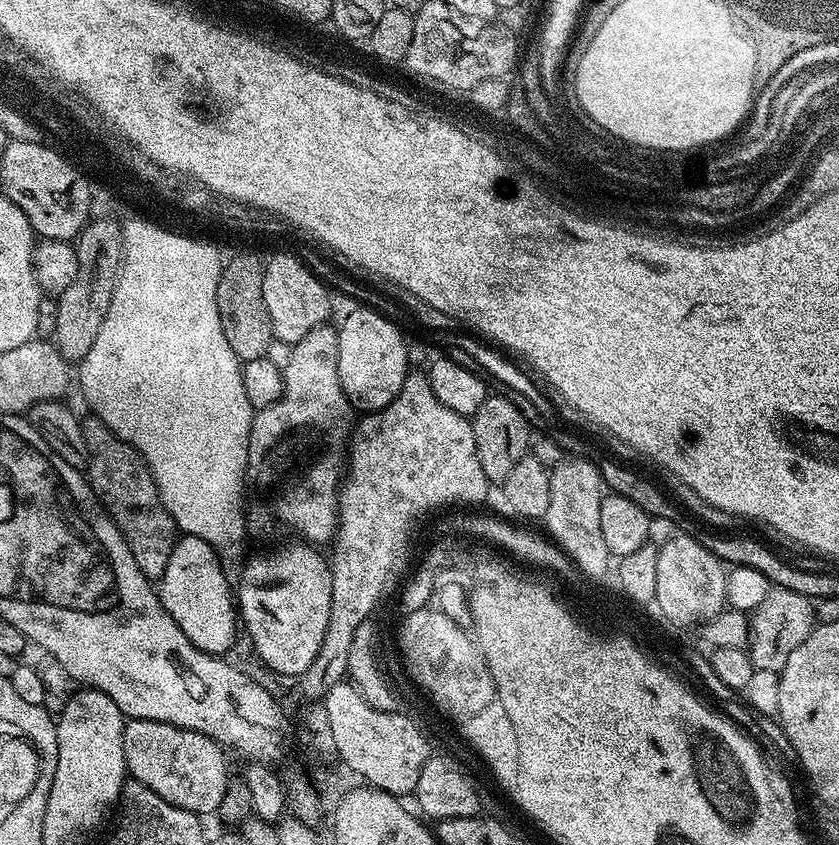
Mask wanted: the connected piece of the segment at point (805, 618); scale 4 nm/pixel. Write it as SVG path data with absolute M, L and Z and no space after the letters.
M773 586L766 594L766 598L762 598L762 602L750 614L746 651L752 660L752 667L780 673L786 666L786 658L790 658L790 654L794 654L794 650L802 646L802 642L806 642L806 638L817 623L816 610L809 597L794 594L794 590Z

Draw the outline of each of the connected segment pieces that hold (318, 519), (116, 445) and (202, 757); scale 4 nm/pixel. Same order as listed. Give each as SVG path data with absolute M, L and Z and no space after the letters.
M325 326L315 328L306 334L306 338L302 342L292 345L293 354L291 355L290 363L283 370L284 374L284 395L271 404L269 408L259 409L253 415L252 425L250 426L250 442L248 443L248 475L247 483L250 485L250 492L256 495L256 512L260 515L260 520L264 524L268 524L272 519L276 519L284 528L289 528L292 532L297 532L301 541L307 542L313 546L331 545L336 539L338 531L338 517L340 515L340 486L342 483L342 473L346 468L346 457L350 452L350 440L354 431L354 409L352 403L346 398L346 394L340 385L338 378L338 338L339 331L335 327Z
M85 419L83 426L88 447L86 479L92 486L92 493L98 497L108 517L126 538L134 554L134 562L138 562L138 570L142 570L149 580L159 581L166 570L166 562L170 562L170 554L178 539L178 529L158 494L158 486L148 469L148 463L137 448L118 438L118 434L114 434L114 430L110 430L102 421Z
M128 720L124 725L124 757L128 767L127 775L133 780L142 782L142 786L150 786L158 798L166 798L174 806L182 810L190 810L201 818L219 813L222 798L226 795L226 786L230 779L228 760L225 749L206 734L179 728L166 722L153 720Z

